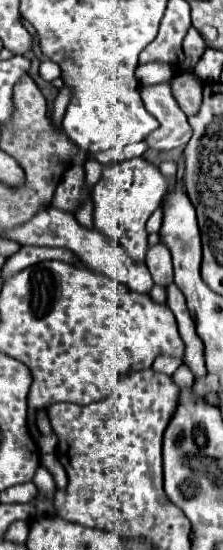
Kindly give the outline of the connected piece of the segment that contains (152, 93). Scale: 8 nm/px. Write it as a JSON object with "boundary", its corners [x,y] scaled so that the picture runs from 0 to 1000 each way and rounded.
{"boundary":[[[700,153],[637,160],[637,182],[655,200],[717,222],[682,244],[664,244],[655,262],[691,273],[771,273],[825,265],[852,247],[861,233],[843,225],[834,207],[789,189],[762,153]]]}

